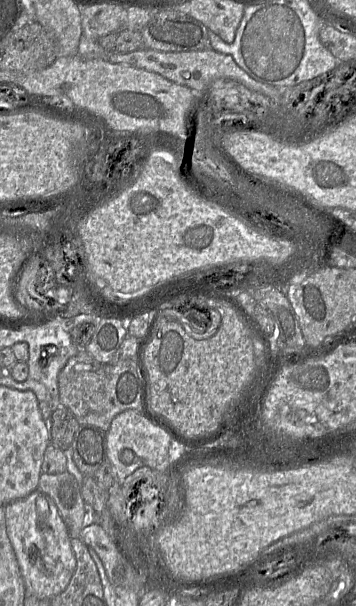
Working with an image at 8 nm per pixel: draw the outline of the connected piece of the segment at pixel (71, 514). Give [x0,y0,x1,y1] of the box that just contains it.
[38,471,88,538]

